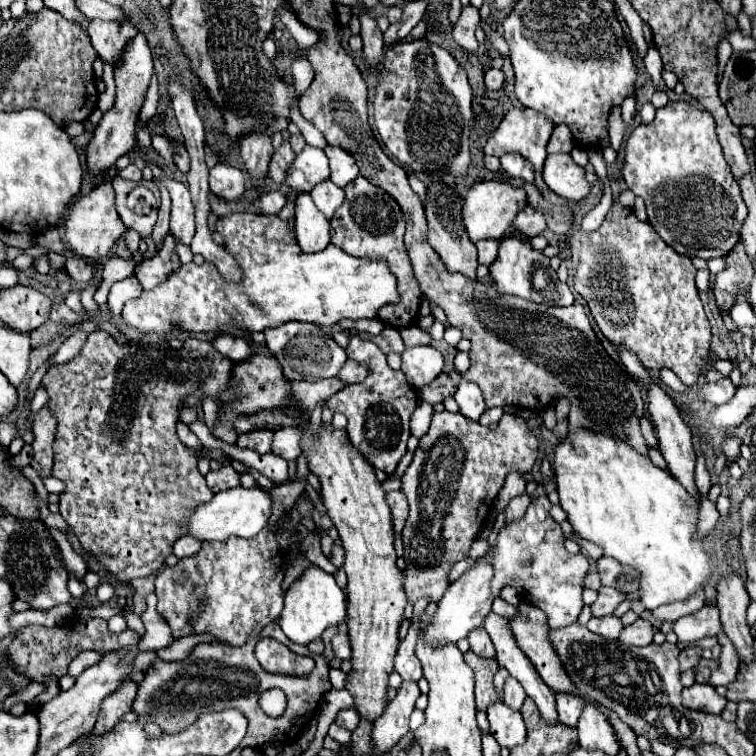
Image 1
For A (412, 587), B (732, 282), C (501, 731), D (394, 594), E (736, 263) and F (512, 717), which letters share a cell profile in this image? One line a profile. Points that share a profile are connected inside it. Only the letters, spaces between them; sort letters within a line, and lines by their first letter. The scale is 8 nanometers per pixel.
A
B E
C F
D

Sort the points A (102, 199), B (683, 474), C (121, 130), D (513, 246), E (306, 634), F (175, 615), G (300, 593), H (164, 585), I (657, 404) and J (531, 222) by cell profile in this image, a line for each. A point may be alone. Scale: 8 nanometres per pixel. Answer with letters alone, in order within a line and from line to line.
A
B I
C
D
E G
F H
J

